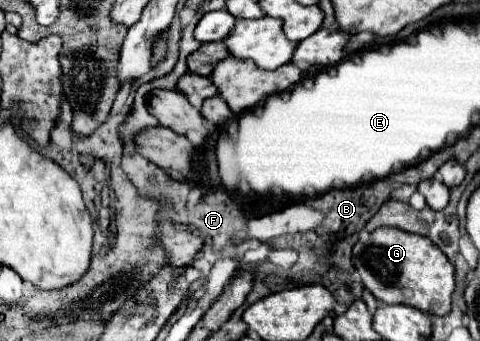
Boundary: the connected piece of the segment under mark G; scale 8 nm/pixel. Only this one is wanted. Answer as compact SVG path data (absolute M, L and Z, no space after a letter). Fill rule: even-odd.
M381 227L371 233L369 245L359 243L353 247L353 267L361 273L365 289L383 303L409 305L429 315L447 315L451 311L455 267L447 255L423 235Z

